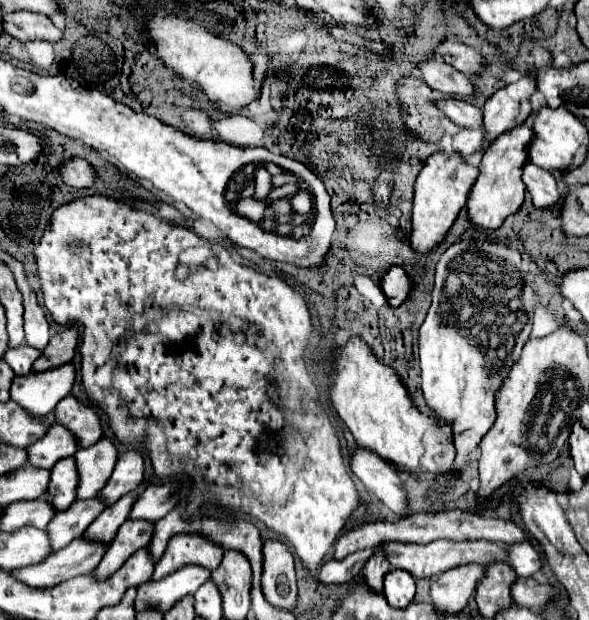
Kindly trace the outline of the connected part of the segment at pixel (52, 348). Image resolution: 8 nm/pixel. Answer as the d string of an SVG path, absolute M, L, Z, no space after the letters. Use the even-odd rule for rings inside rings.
M76 327L56 333L46 345L46 349L42 351L42 355L34 361L32 371L42 373L42 371L56 369L70 363L74 357L74 349L76 349Z

